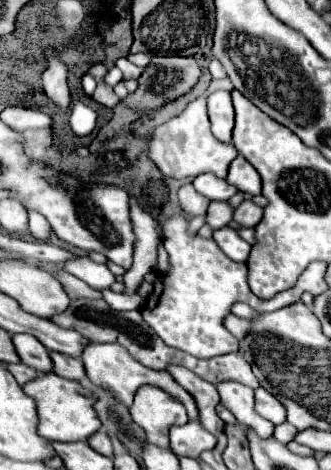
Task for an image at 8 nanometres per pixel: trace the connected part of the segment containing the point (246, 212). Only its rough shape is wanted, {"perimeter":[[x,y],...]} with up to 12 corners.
{"perimeter":[[243,200],[233,212],[233,222],[253,228],[263,216],[263,208]]}

